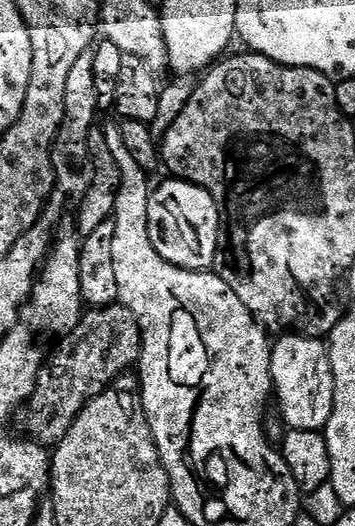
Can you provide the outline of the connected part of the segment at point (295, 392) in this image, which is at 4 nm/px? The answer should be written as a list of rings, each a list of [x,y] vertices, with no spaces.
[[[283,335],[278,342],[274,342],[271,351],[271,384],[273,386],[274,396],[279,396],[279,409],[283,412],[283,417],[287,420],[285,423],[287,429],[318,429],[320,431],[326,430],[329,423],[329,415],[333,411],[333,395],[335,394],[335,380],[333,379],[333,367],[331,366],[331,355],[328,346],[324,344],[318,337],[309,337],[306,335]]]

